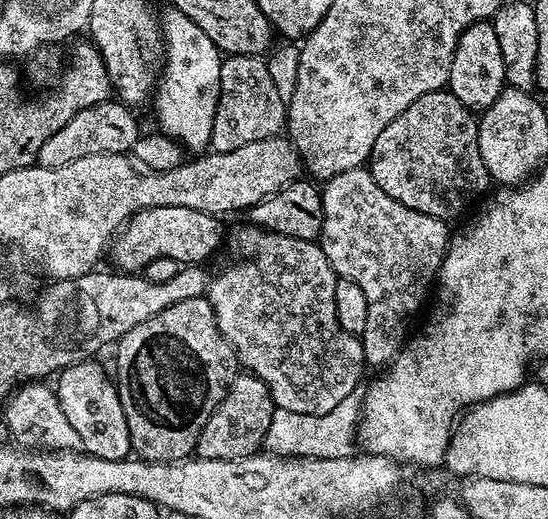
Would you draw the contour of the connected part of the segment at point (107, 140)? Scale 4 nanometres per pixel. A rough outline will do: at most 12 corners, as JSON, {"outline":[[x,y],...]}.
{"outline":[[121,101],[72,115],[40,147],[37,164],[129,154],[138,121]]}

